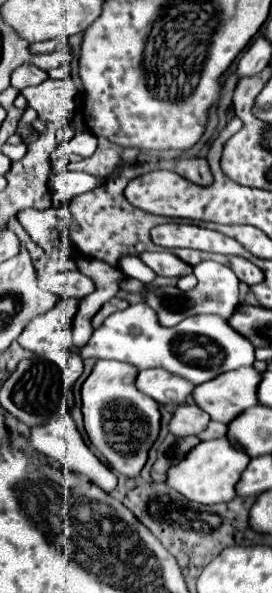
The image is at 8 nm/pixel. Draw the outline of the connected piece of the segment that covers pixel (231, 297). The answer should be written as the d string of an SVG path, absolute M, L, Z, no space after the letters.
M207 260L200 261L194 266L193 274L198 280L198 285L186 293L180 291L178 287L166 287L166 285L152 287L152 285L146 285L146 283L134 279L134 277L128 277L128 275L124 275L120 289L126 293L140 293L144 297L144 303L148 303L156 311L160 323L166 327L172 327L172 325L180 323L182 319L186 319L190 315L200 315L200 313L214 313L214 315L228 319L232 315L232 311L236 309L236 305L240 303L238 301L238 277L234 275L234 271L222 263Z

